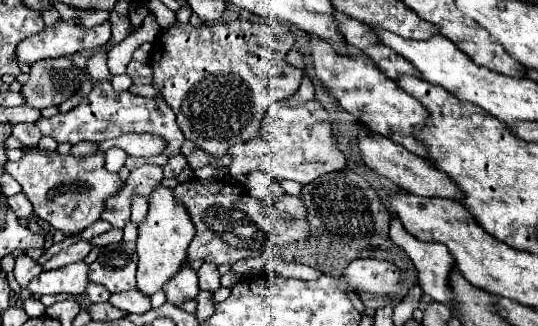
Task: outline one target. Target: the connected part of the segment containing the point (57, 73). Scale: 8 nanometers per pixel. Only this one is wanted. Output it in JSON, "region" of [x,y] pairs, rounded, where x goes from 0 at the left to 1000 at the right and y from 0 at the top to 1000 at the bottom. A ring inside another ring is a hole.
{"region":[[[134,178],[71,184],[56,202],[56,245],[41,264],[37,288],[56,331],[78,337],[138,294],[156,245],[160,221],[149,215]]]}

